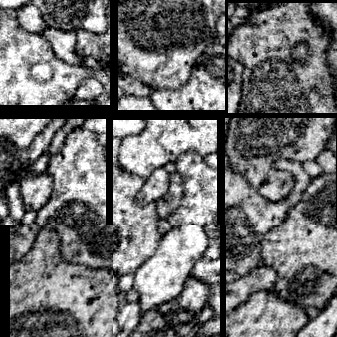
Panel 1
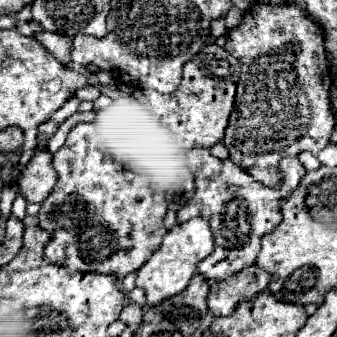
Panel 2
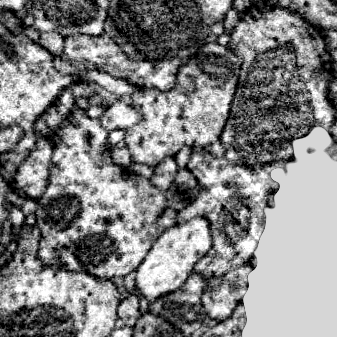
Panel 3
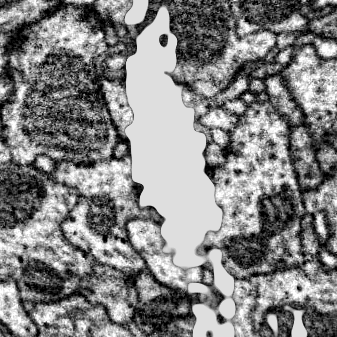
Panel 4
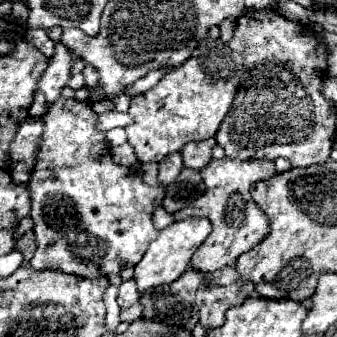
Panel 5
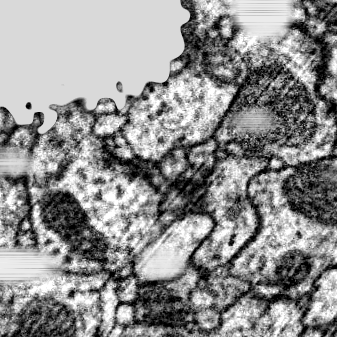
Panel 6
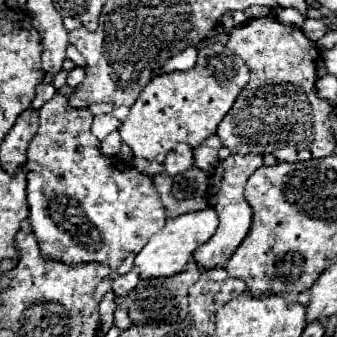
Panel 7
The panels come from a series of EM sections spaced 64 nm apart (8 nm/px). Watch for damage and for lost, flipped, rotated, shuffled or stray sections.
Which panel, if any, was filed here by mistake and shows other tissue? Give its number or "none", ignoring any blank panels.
none

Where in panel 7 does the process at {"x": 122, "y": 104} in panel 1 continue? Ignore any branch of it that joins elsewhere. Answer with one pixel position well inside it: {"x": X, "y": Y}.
{"x": 103, "y": 125}

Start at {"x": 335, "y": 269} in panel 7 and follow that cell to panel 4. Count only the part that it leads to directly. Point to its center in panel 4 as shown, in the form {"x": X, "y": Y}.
{"x": 5, "y": 306}

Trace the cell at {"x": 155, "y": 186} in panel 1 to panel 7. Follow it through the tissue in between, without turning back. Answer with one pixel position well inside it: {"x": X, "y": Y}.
{"x": 181, "y": 158}

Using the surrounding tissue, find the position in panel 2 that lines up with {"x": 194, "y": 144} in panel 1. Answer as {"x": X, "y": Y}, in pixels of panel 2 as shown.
{"x": 202, "y": 137}

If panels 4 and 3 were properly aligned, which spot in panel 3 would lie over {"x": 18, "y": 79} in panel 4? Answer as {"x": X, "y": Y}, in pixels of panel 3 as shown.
{"x": 318, "y": 79}

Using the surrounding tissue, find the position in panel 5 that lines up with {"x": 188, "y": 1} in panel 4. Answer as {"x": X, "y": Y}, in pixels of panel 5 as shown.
{"x": 148, "y": 1}

